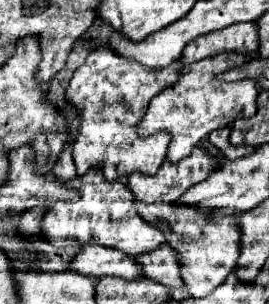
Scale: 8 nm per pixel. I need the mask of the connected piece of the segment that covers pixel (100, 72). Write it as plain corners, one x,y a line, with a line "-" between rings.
93,50
85,64
79,66
65,90
65,98
81,116
81,126
73,138
73,162
77,176
87,174
91,168
99,170
105,180
117,180
131,172
155,176
159,166
165,162
165,150
169,138
165,134
153,134
153,138
137,138
137,122
145,116
145,110
157,94
175,82
181,70
181,60
173,62
165,70
153,74
145,66
137,66
125,58
117,58
113,50

